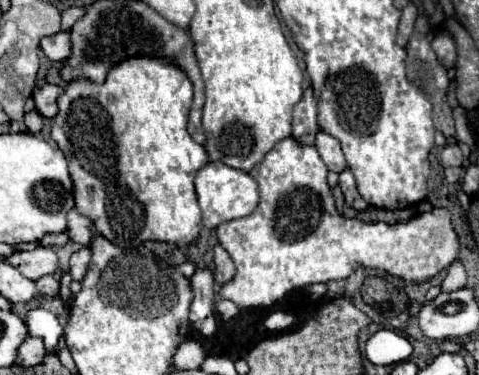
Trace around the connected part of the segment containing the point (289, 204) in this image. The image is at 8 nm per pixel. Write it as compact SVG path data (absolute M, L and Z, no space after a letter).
M285 137L283 141L279 141L265 155L265 159L249 171L249 175L259 183L261 201L257 209L243 219L225 221L217 227L219 245L231 255L237 267L237 275L233 277L233 281L221 287L221 297L237 303L241 309L269 307L281 301L293 289L345 279L351 275L351 269L357 267L381 269L393 277L403 279L405 283L421 285L425 281L431 281L459 257L459 239L453 229L451 211L445 207L433 207L427 213L419 213L409 221L399 221L395 225L383 221L365 223L361 219L341 217L335 211L333 193L327 185L327 167L321 161L317 149L313 145L303 145L293 137Z

